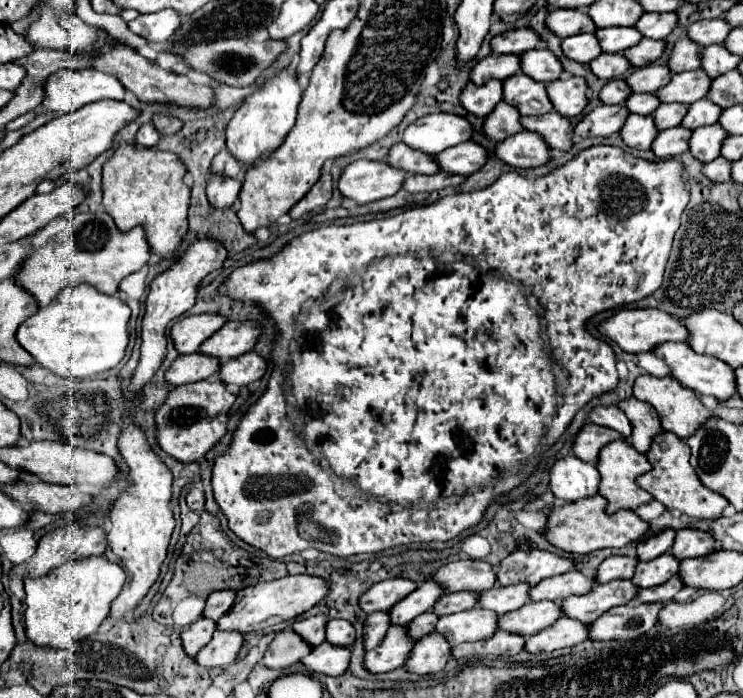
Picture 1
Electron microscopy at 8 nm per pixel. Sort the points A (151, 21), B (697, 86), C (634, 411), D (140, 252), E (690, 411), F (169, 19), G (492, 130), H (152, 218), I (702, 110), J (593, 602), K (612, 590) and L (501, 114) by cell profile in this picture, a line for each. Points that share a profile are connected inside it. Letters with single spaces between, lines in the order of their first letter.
A F
B
C
D
E
G L
H
I
J K

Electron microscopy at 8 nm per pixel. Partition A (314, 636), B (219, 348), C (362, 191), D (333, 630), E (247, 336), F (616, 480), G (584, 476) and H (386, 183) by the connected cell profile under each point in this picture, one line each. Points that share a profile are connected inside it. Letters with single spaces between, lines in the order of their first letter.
A
B E
C H
D
F
G

